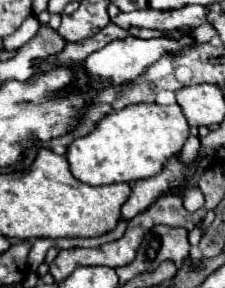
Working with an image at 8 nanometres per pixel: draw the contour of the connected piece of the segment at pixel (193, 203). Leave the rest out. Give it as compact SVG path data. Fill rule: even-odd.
M186 188L182 192L182 198L184 198L184 206L188 206L188 210L196 212L198 208L204 206L204 196L200 194L198 188Z

